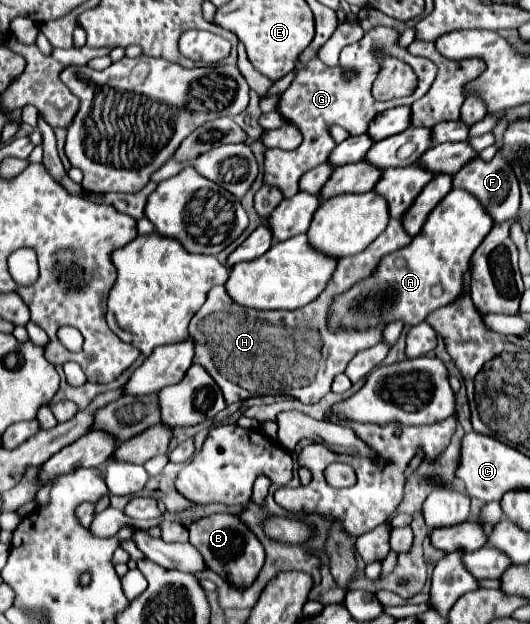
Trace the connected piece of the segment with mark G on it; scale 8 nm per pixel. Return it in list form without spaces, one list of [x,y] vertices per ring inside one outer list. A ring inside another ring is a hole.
[[[372,28],[370,32],[364,34],[362,40],[346,46],[340,54],[340,62],[334,68],[328,68],[326,64],[322,64],[318,58],[310,60],[308,64],[300,66],[294,82],[290,84],[290,88],[282,94],[280,102],[278,102],[278,112],[294,122],[302,136],[304,142],[292,150],[280,150],[280,148],[268,148],[264,154],[264,184],[270,186],[278,186],[284,194],[284,198],[292,198],[298,192],[298,180],[304,172],[316,168],[318,164],[324,164],[326,158],[330,156],[332,148],[336,146],[334,140],[328,134],[328,126],[330,124],[338,124],[342,128],[346,128],[352,136],[360,136],[368,130],[370,120],[374,120],[376,114],[394,108],[394,106],[410,106],[412,102],[416,102],[418,98],[422,98],[428,88],[432,86],[434,78],[436,78],[436,66],[428,60],[428,58],[418,58],[408,54],[406,48],[396,46],[398,40],[398,32],[392,28]],[[372,46],[388,46],[388,50],[392,50],[392,54],[396,54],[396,58],[404,58],[404,62],[408,62],[412,66],[412,70],[418,76],[418,88],[412,96],[408,98],[398,98],[398,100],[390,100],[390,102],[376,102],[372,98],[372,82],[376,80],[376,74],[380,72],[380,62],[376,62],[376,58],[372,58]],[[346,72],[356,72],[356,78],[346,78]]]

